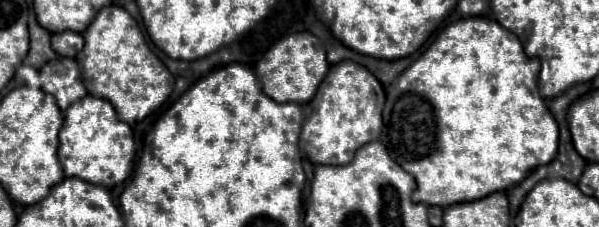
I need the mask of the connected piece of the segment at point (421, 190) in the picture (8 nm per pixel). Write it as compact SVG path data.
M467 17L461 19L449 27L445 27L437 39L429 45L429 49L409 67L405 69L391 91L387 91L387 103L383 109L383 133L381 133L381 143L387 147L389 155L403 167L407 173L411 173L417 181L417 189L413 193L415 203L425 203L425 205L455 205L459 201L477 201L479 197L487 197L497 191L505 191L517 183L521 183L527 173L539 165L547 167L559 153L559 123L555 121L549 101L551 99L541 99L539 95L539 69L541 61L537 57L527 57L523 51L521 41L515 37L515 33L507 31L503 25L499 25L495 19L487 17Z

